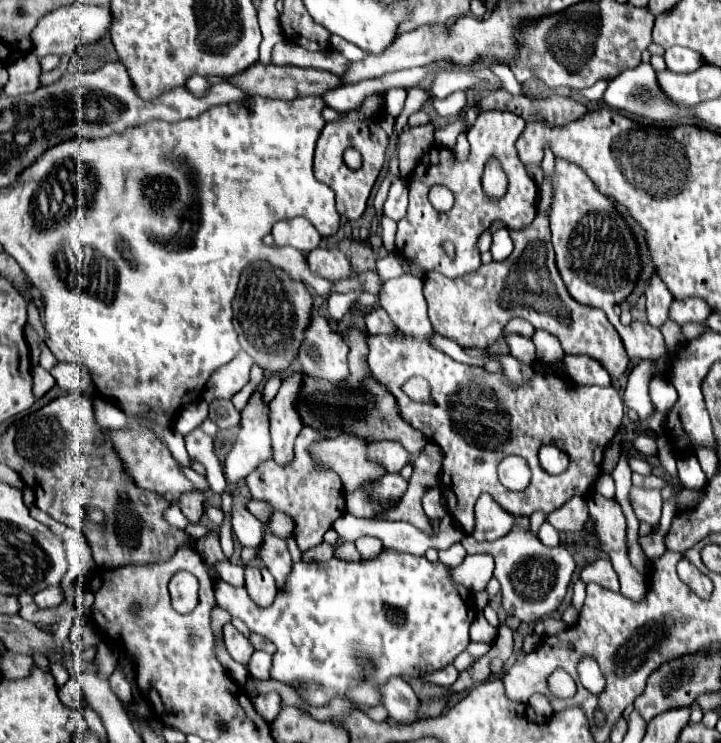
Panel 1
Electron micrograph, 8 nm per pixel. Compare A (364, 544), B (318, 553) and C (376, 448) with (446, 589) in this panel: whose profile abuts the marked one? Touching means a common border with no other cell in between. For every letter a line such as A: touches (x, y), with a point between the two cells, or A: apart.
A: touches (373, 558)
B: touches (318, 561)
C: apart

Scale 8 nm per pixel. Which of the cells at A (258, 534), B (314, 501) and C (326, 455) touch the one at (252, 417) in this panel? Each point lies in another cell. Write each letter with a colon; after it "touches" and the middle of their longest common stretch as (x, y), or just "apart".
A: touches (231, 523)
B: touches (257, 469)
C: apart

